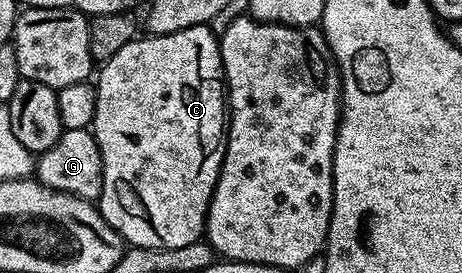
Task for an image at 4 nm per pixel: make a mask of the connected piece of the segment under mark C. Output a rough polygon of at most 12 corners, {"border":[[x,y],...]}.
{"border":[[211,25],[102,62],[99,213],[200,240],[225,148]]}

